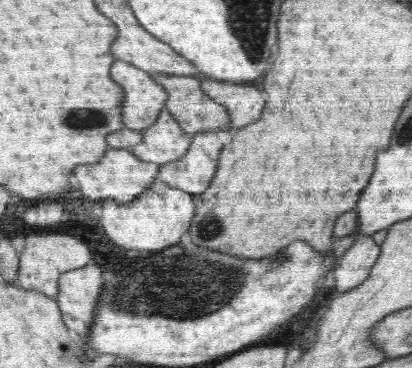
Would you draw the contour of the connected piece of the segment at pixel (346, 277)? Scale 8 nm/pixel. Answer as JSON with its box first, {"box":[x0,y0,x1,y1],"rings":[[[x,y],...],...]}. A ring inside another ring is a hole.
{"box":[334,236,381,293],"rings":[[[371,236],[358,238],[354,242],[334,270],[334,285],[338,293],[350,291],[366,281],[380,250],[381,247],[376,245]]]}

